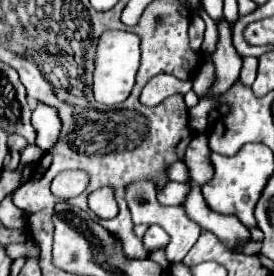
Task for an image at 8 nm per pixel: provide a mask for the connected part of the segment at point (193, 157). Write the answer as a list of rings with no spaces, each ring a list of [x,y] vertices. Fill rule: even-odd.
[[[197,135],[189,144],[185,153],[185,164],[187,165],[190,176],[199,185],[205,185],[205,181],[209,181],[213,167],[209,165],[209,157],[211,149],[207,147],[207,139],[205,135]]]

